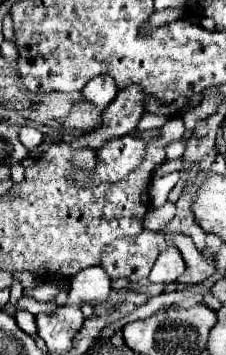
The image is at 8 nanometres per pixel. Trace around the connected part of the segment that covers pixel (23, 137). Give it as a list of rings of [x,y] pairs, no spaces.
[[[22,126],[22,128],[20,128],[20,142],[22,142],[28,150],[34,150],[34,148],[42,142],[42,134],[40,134],[36,128]]]

